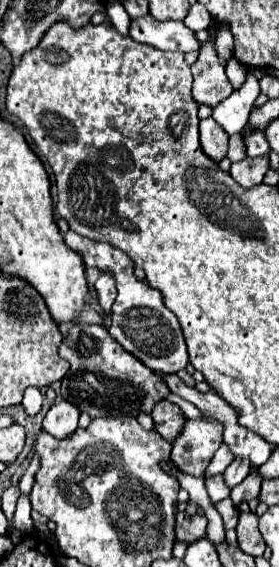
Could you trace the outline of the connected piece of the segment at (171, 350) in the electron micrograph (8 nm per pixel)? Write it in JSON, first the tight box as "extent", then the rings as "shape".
{"extent":[65,230,189,374],"shape":[[[69,230],[65,236],[65,244],[73,250],[77,250],[87,266],[99,268],[99,258],[103,258],[103,268],[99,270],[111,270],[117,278],[117,300],[113,302],[113,320],[109,326],[109,334],[135,358],[139,358],[145,366],[149,366],[153,372],[161,374],[175,374],[183,370],[189,364],[187,346],[181,334],[181,326],[171,310],[163,306],[161,292],[147,286],[147,282],[141,282],[133,276],[133,264],[131,260],[117,248],[109,246],[107,242],[97,242],[91,238],[85,238],[73,230]]]}

